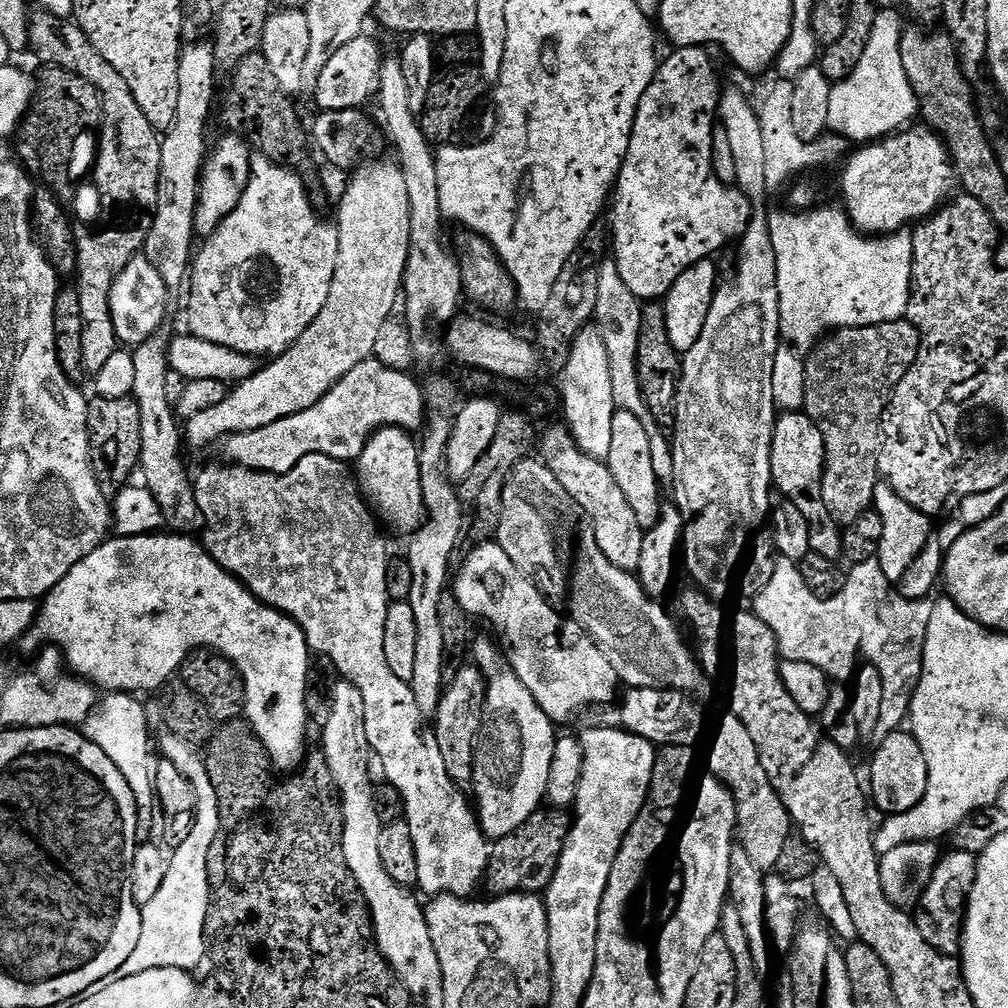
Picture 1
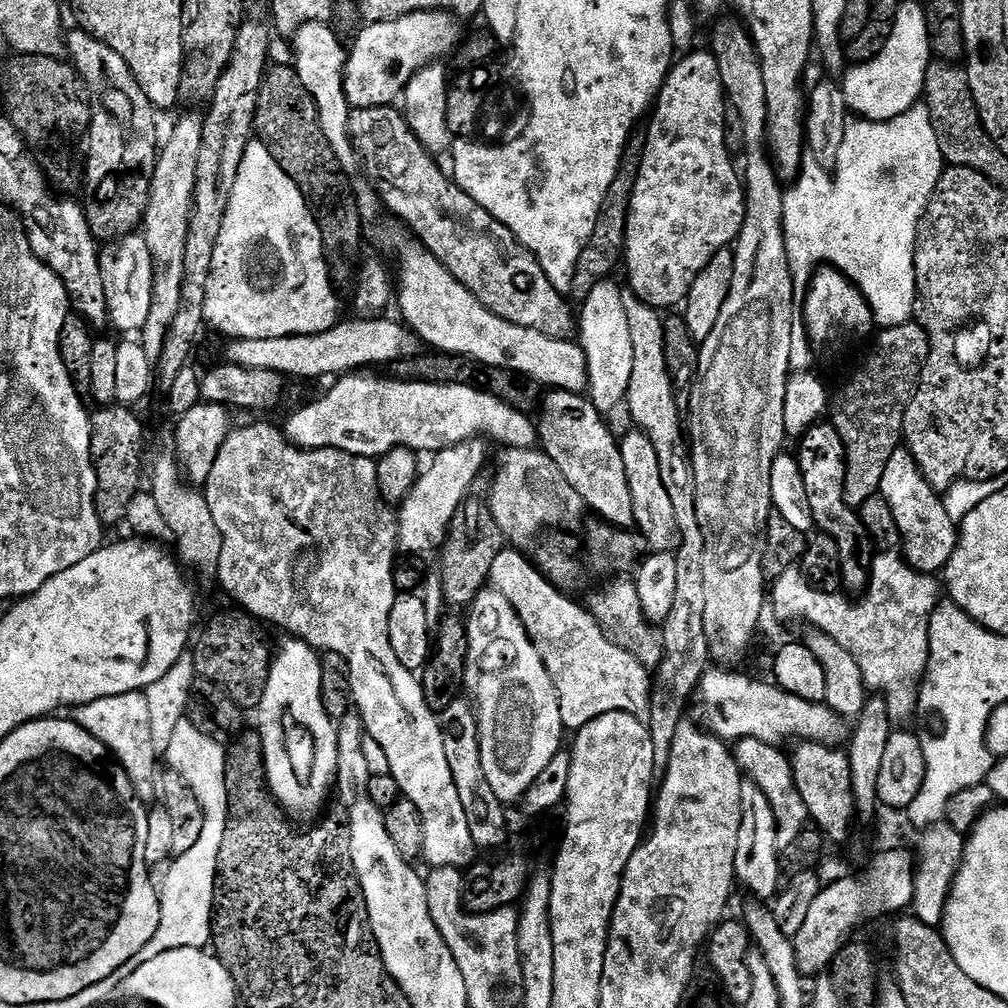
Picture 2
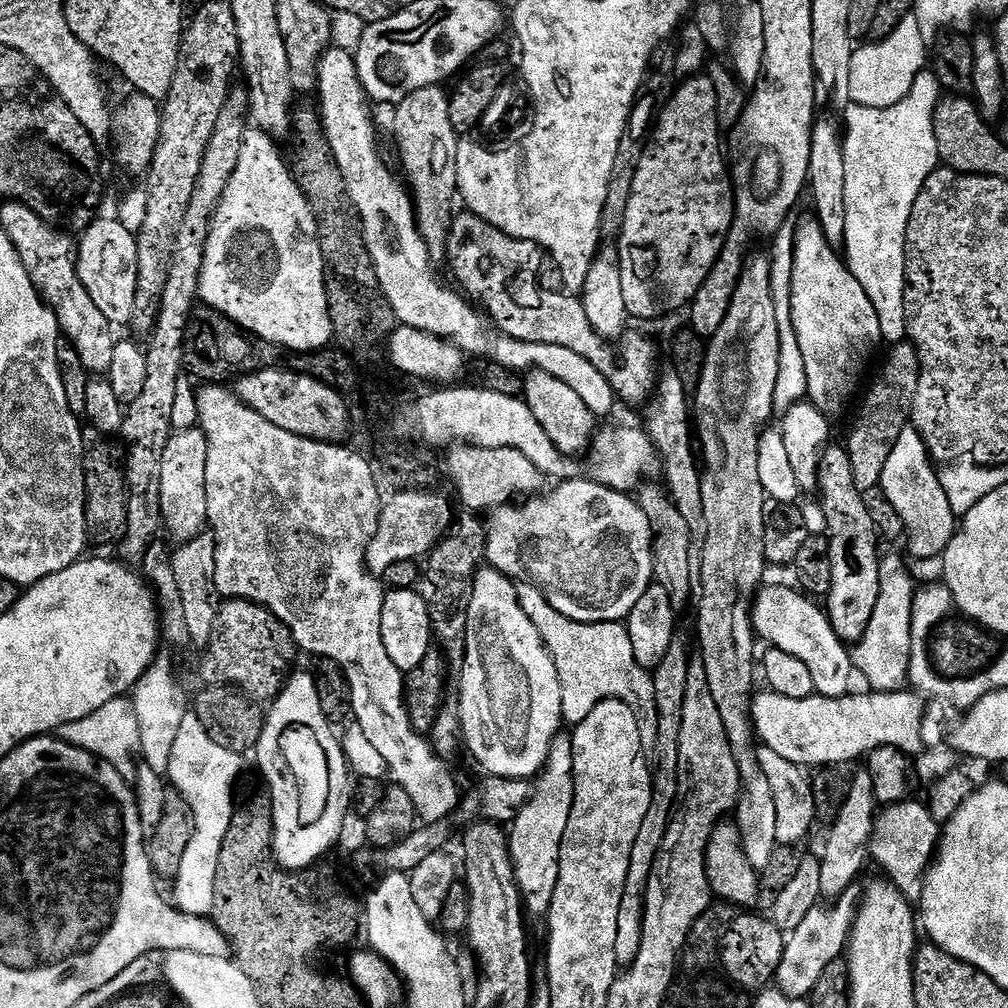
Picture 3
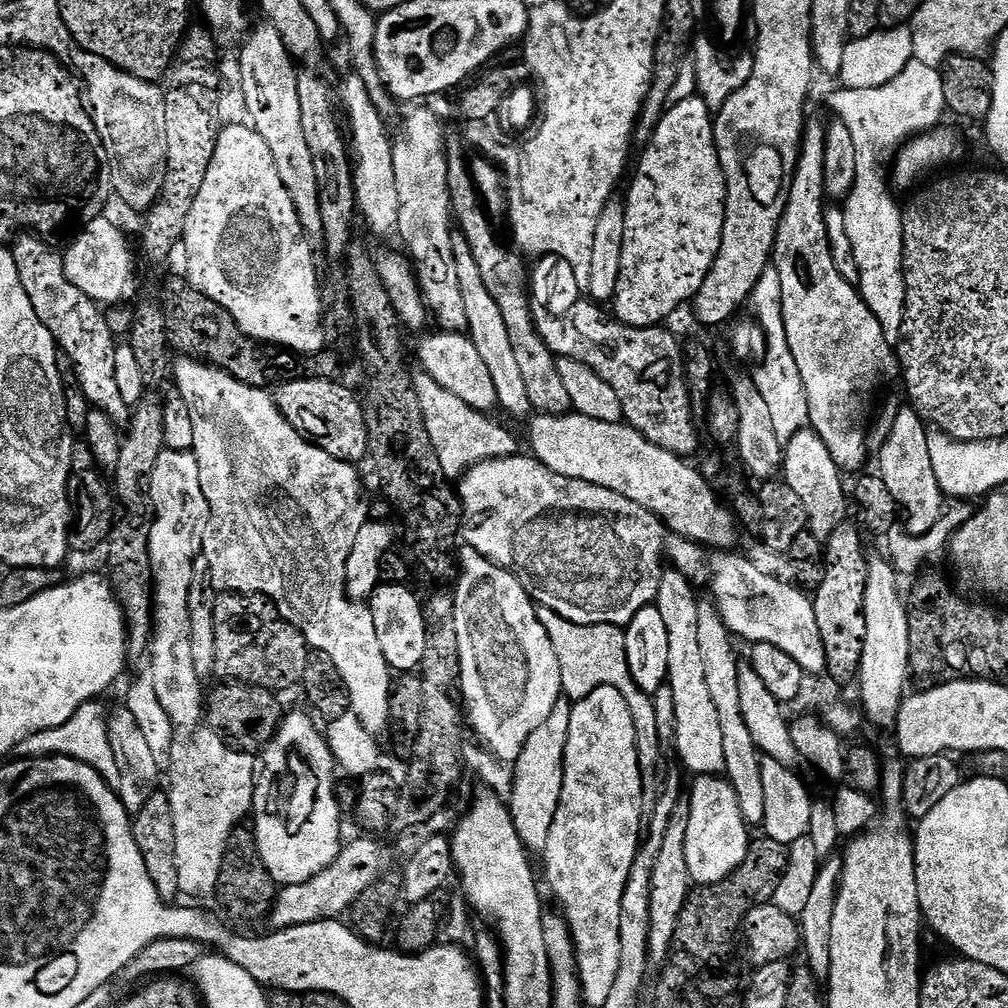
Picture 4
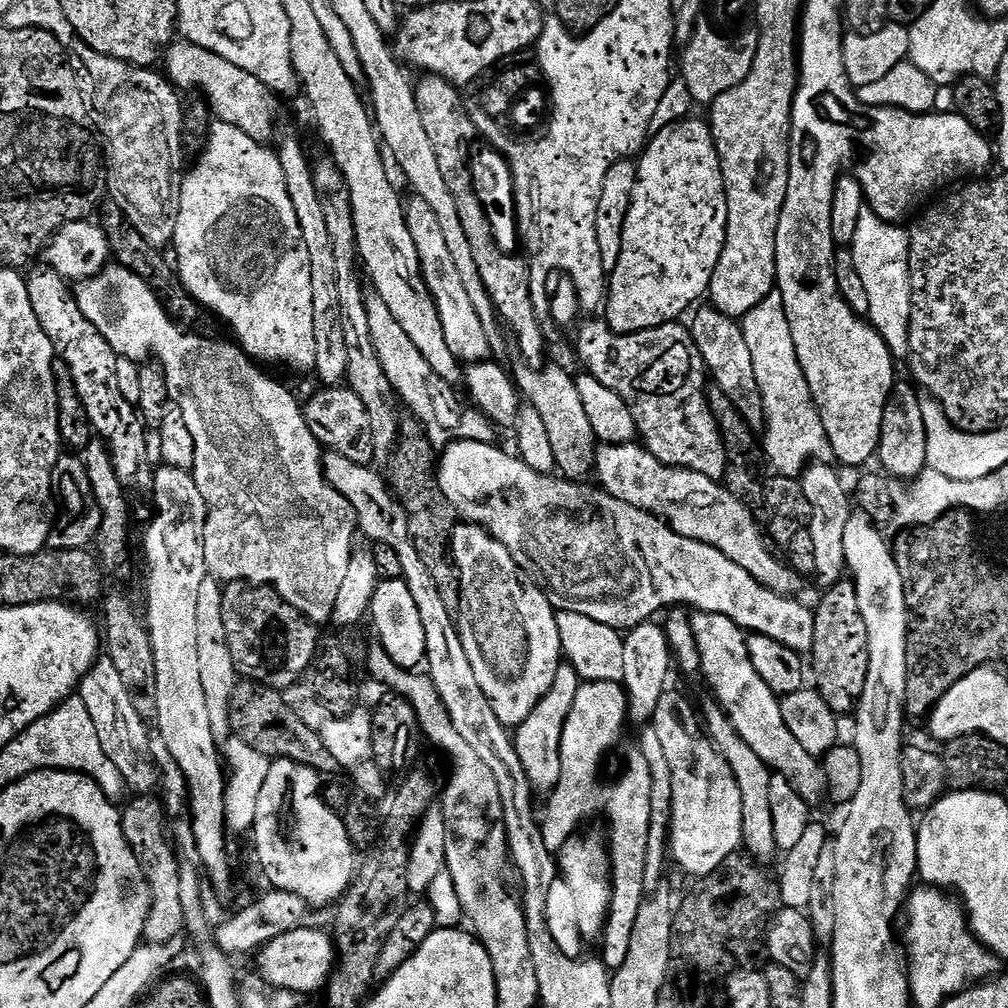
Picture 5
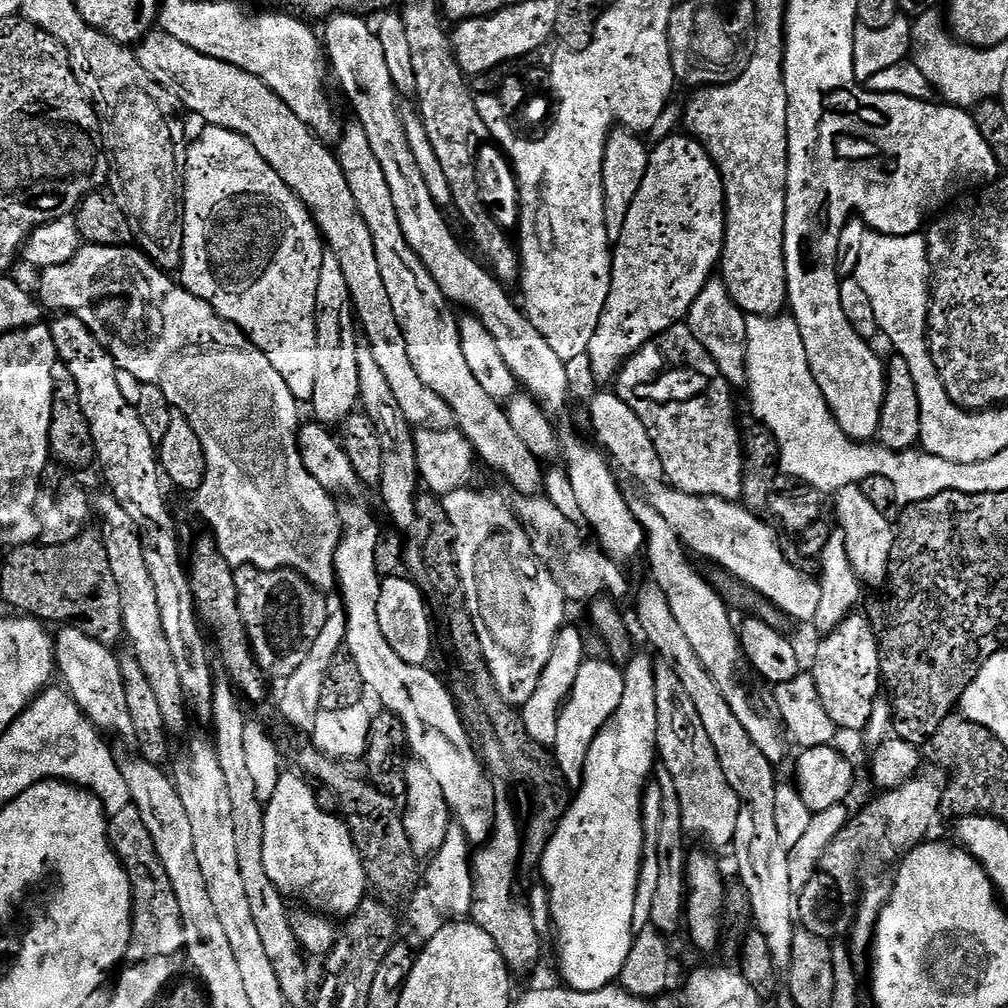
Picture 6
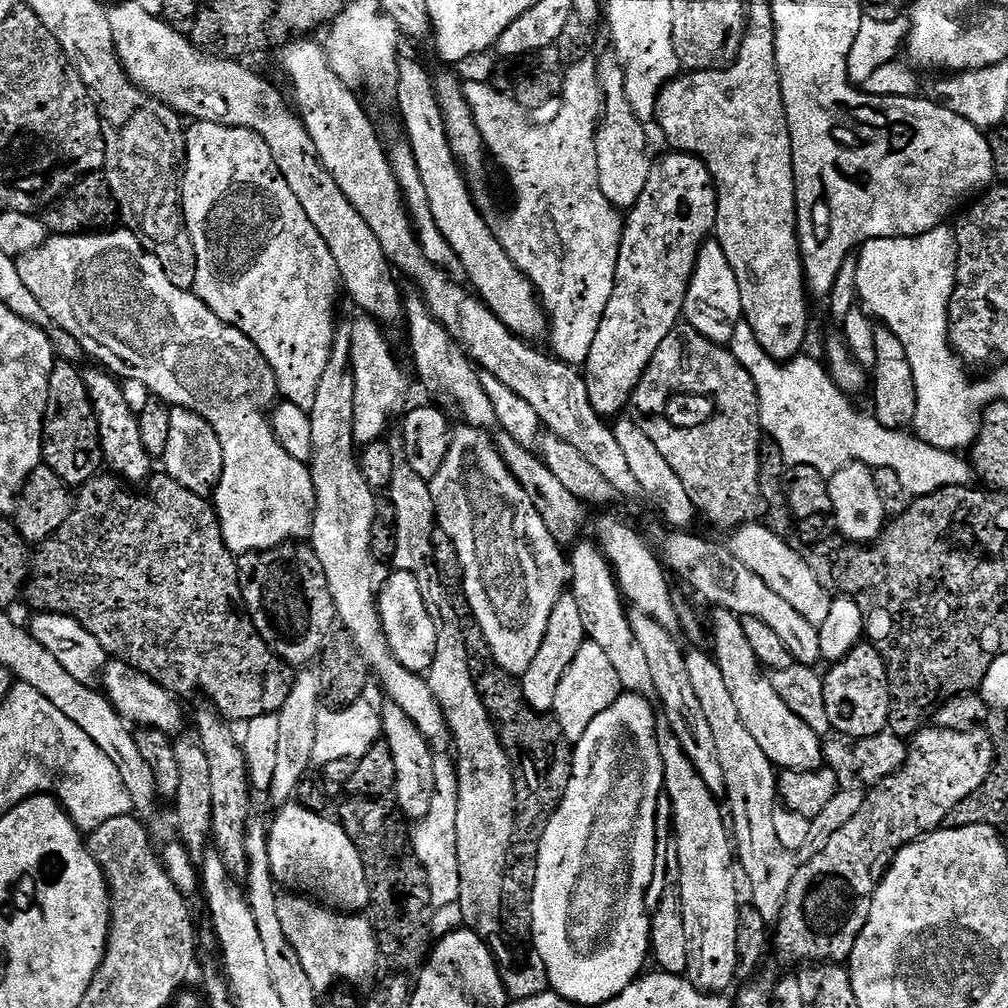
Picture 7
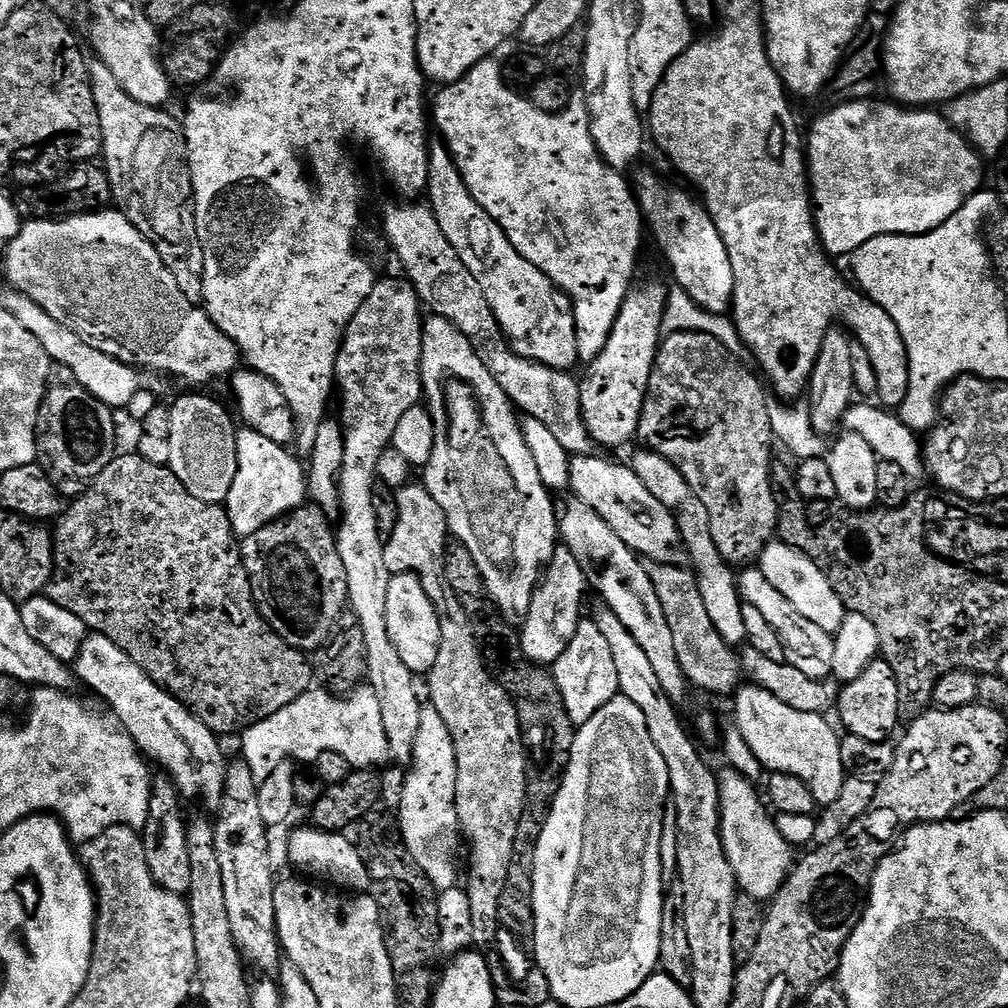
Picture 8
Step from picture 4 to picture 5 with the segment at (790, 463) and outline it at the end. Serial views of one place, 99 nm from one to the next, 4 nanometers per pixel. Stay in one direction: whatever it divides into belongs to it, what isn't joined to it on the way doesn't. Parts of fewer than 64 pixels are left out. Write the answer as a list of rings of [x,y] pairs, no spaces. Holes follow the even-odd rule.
[[[813,462],[804,469],[799,477],[802,490],[806,490],[806,498],[810,498],[812,521],[807,529],[810,538],[814,538],[814,554],[818,566],[816,576],[820,580],[821,589],[827,590],[835,587],[845,579],[848,562],[846,560],[846,524],[850,522],[854,511],[854,500],[844,489],[840,476],[828,465],[828,462]]]

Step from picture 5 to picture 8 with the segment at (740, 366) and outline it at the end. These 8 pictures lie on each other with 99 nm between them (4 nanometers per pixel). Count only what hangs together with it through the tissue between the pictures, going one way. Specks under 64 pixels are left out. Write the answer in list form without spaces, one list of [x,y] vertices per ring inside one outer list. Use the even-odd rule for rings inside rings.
[[[652,172],[637,174],[634,191],[647,231],[649,233],[652,231],[657,246],[664,251],[664,256],[668,259],[668,264],[676,278],[675,283],[684,289],[702,309],[712,314],[725,315],[732,305],[734,274],[731,269],[730,254],[726,254],[726,242],[722,242],[722,234],[718,234],[718,226],[714,226],[714,218],[710,218],[703,203],[698,202],[691,191],[683,192],[672,184],[663,184]]]

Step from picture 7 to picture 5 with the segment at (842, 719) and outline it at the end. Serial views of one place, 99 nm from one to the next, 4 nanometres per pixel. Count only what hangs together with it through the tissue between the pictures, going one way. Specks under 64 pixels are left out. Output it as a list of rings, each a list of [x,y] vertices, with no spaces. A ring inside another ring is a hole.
[[[845,578],[823,593],[820,605],[815,605],[814,642],[810,653],[810,668],[816,671],[815,687],[820,696],[837,714],[851,713],[859,705],[866,690],[870,650],[866,634],[866,618],[858,608],[856,585]]]

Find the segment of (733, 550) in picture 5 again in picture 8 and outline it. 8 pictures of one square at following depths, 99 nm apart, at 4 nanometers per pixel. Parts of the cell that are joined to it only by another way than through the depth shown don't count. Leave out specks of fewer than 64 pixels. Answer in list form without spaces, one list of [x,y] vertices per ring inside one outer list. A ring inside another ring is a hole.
[[[773,542],[760,553],[758,567],[762,574],[766,574],[770,586],[774,586],[778,594],[783,594],[805,618],[810,618],[810,622],[833,634],[840,629],[846,615],[842,598],[838,598],[832,582],[805,552],[783,542]]]

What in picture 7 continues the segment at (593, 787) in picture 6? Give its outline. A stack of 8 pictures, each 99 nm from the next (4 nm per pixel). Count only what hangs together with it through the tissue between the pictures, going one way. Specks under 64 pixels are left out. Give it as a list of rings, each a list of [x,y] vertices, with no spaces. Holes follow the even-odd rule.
[[[624,692],[609,708],[602,710],[602,714],[594,718],[594,722],[590,722],[586,734],[574,744],[570,786],[566,786],[566,794],[554,818],[550,818],[550,826],[546,826],[546,834],[542,834],[542,842],[538,850],[538,878],[534,878],[534,890],[532,891],[534,922],[530,944],[536,947],[535,955],[539,960],[546,962],[546,974],[551,991],[574,1006],[580,1006],[580,1004],[603,1006],[607,1000],[620,996],[622,990],[629,988],[645,971],[644,963],[649,963],[650,960],[652,927],[646,900],[650,896],[652,884],[657,879],[658,817],[656,818],[656,815],[662,812],[661,797],[665,795],[664,763],[662,754],[658,750],[658,738],[656,737],[658,712],[654,704],[654,709],[652,709],[652,704],[653,701],[647,696],[636,696],[632,692]]]

